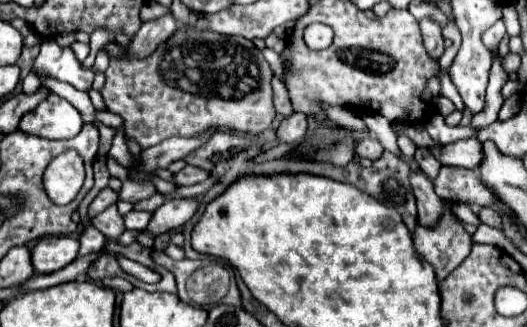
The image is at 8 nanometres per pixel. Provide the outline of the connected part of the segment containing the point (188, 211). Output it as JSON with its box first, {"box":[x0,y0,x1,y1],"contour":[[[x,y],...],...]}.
{"box":[136,198,198,250],"contour":[[[182,198],[166,200],[154,212],[154,218],[150,220],[148,228],[136,236],[136,242],[140,246],[148,246],[152,250],[156,236],[160,236],[164,232],[170,232],[170,230],[174,230],[178,226],[182,226],[186,220],[190,220],[194,216],[196,208],[198,208],[198,202],[194,198],[186,198],[186,200],[182,200]]]}

